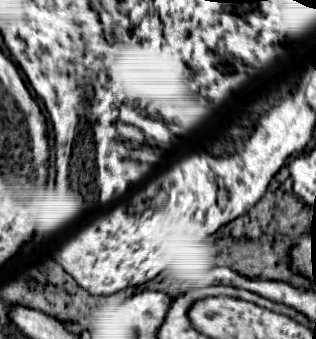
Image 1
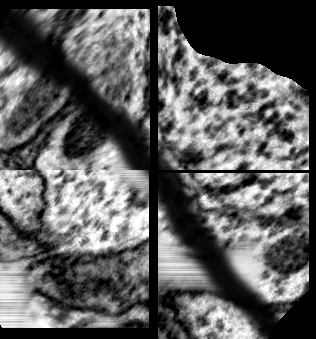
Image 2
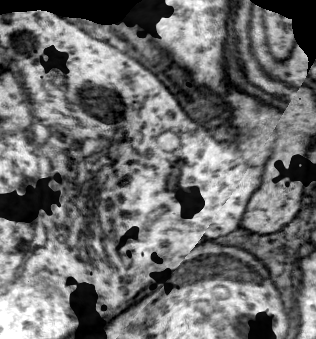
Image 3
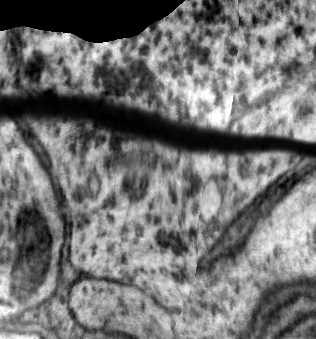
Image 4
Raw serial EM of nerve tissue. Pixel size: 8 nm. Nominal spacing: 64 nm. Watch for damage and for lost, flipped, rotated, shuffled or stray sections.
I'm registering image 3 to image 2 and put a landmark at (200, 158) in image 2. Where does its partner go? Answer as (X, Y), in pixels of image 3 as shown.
(16, 171)

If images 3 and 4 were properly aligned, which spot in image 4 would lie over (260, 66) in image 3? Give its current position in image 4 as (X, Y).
(287, 309)

